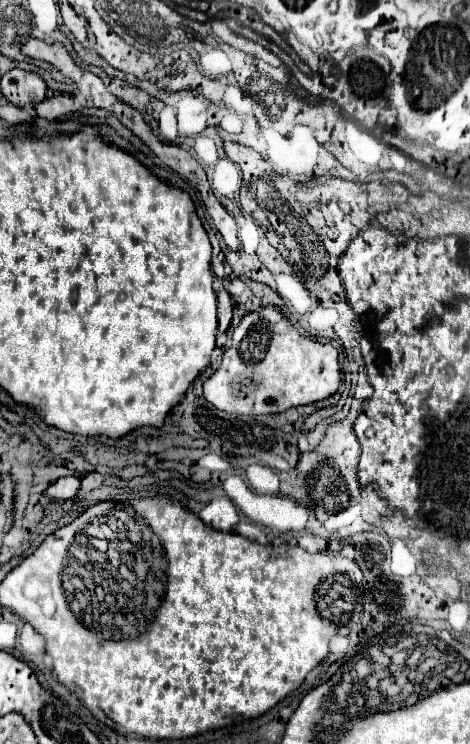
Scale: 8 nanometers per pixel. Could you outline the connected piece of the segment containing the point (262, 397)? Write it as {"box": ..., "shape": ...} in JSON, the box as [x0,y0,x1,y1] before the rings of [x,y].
{"box":[204,307,342,417],"shape":[[[260,307],[258,311],[248,313],[234,329],[232,347],[224,353],[220,369],[204,383],[204,399],[212,403],[216,409],[222,409],[226,413],[256,417],[256,415],[282,413],[298,405],[312,405],[324,401],[338,391],[340,381],[342,377],[340,377],[338,353],[332,345],[324,345],[300,335],[278,309]]]}

